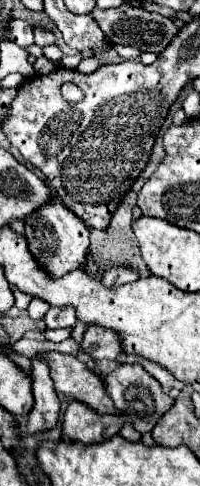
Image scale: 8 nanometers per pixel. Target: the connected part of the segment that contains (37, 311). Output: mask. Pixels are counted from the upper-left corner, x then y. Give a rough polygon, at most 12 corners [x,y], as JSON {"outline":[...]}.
{"outline":[[33,297],[27,311],[32,319],[42,319],[50,305]]}

